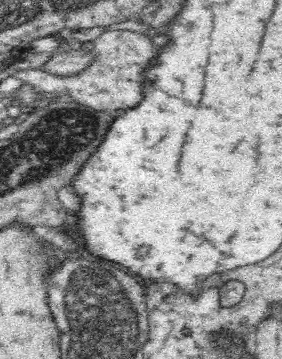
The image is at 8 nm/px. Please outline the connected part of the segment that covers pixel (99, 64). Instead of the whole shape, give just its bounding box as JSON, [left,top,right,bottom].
[17,30,162,112]

